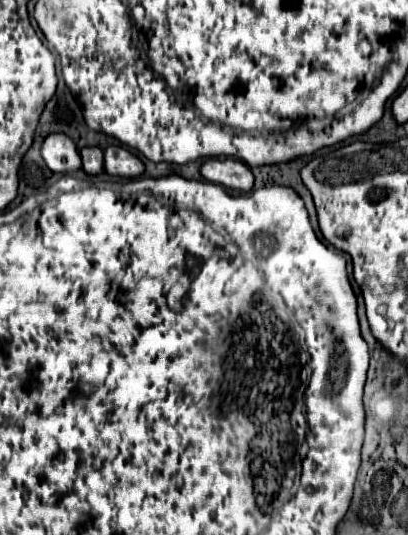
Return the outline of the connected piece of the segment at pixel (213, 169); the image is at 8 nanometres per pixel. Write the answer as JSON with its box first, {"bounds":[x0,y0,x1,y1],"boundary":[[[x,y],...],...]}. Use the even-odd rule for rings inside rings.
{"bounds":[200,157,254,191],"boundary":[[[210,157],[200,167],[200,175],[216,185],[236,189],[236,191],[250,191],[254,185],[252,171],[238,159],[232,157]]]}

